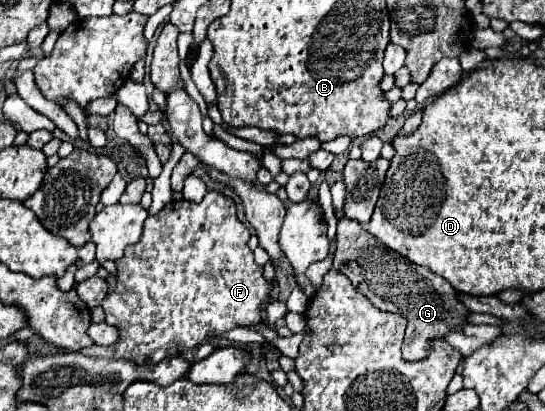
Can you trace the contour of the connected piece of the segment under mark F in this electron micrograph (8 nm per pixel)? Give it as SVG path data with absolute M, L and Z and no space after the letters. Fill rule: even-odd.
M209 190L209 192L205 194L205 198L203 198L199 204L197 204L197 202L189 202L189 200L179 200L179 202L167 204L159 214L149 216L149 218L145 220L141 240L139 240L137 244L133 244L133 246L127 246L123 258L119 258L119 260L115 262L115 266L117 266L117 274L115 274L117 286L115 286L115 290L113 290L111 294L107 294L107 296L103 298L103 302L101 302L101 306L103 306L103 310L105 310L105 322L117 326L119 332L121 332L121 338L119 338L117 344L113 344L113 346L103 347L93 345L89 348L84 348L81 352L86 356L96 359L107 356L107 358L115 358L115 360L117 360L117 358L125 358L125 360L133 360L133 362L139 362L139 364L141 364L141 362L147 362L147 360L157 364L157 362L161 362L163 358L171 358L171 356L173 356L173 348L175 348L177 354L183 354L183 352L189 352L189 350L193 350L193 348L205 344L211 336L221 336L221 334L225 334L225 332L231 330L231 328L255 326L255 324L259 324L259 322L261 322L261 304L263 304L263 300L271 302L271 292L275 290L277 280L269 282L269 280L263 276L263 266L255 264L253 252L247 248L249 236L251 236L251 234L249 234L247 226L245 226L243 222L239 222L239 218L237 218L237 206L235 206L235 202L233 202L231 198L227 198L227 196L223 196L223 194L217 192L217 190Z

